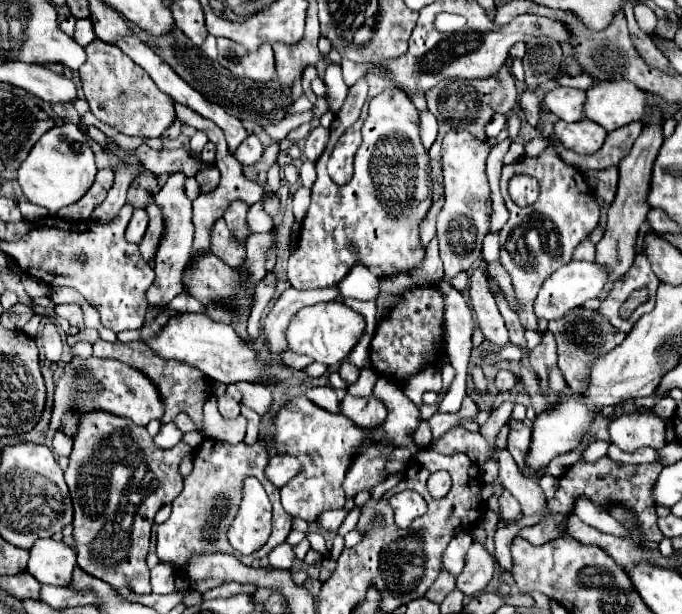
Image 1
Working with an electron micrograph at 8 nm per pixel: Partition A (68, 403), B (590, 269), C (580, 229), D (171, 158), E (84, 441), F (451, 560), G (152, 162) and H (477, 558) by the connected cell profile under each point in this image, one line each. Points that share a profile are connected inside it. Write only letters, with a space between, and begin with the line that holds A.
A
B
C
D G
E
F
H

